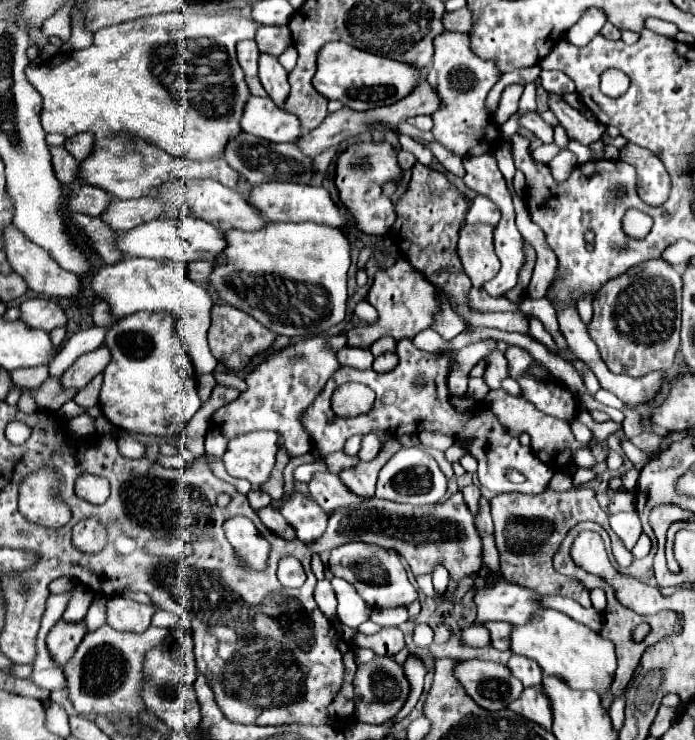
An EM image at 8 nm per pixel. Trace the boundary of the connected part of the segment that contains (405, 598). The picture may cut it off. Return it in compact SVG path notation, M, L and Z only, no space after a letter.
M347 543L345 547L337 547L331 551L329 569L335 577L349 581L371 609L385 609L397 605L407 607L417 599L417 591L407 579L401 557L393 549L383 549L377 545L369 547L367 543Z

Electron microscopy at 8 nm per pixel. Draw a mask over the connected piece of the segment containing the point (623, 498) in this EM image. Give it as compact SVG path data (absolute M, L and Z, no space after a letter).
M619 491L619 493L615 493L611 503L609 503L609 511L611 513L633 511L633 509L635 509L635 493L631 493L631 491Z

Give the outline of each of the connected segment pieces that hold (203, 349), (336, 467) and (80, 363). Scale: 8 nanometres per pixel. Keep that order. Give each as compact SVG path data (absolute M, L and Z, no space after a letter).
M125 257L115 265L103 265L89 277L89 285L95 295L99 295L109 307L115 319L133 315L137 311L169 311L177 317L179 337L189 347L191 361L195 371L213 373L217 367L217 359L213 359L207 347L207 329L209 329L209 313L213 307L211 295L205 287L195 285L187 277L187 265L169 263L159 259L135 259Z
M331 453L327 457L323 457L323 463L327 465L329 473L339 473L343 471L343 467L351 467L357 463L357 457L349 457L345 453Z
M101 345L85 355L81 355L61 377L63 387L73 387L73 389L83 389L95 375L103 373L103 369L111 361L111 351L107 345Z

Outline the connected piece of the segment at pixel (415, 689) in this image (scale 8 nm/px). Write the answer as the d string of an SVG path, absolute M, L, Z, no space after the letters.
M407 657L407 661L405 661L405 677L409 681L411 691L409 691L409 697L407 697L405 705L401 707L401 711L393 717L393 723L399 723L401 719L405 719L411 713L411 709L415 707L415 703L417 703L421 691L423 691L423 677L425 677L426 673L425 665L421 661L417 661L413 657Z

